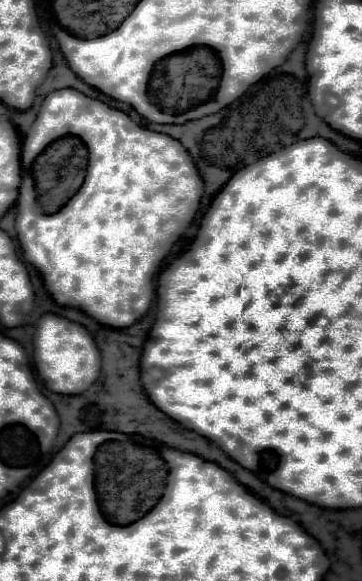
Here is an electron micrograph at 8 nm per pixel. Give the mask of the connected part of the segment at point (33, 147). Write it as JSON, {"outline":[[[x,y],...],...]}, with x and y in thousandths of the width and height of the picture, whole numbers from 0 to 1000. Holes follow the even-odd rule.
{"outline":[[[163,153],[163,157],[146,157],[124,167],[108,182],[105,189],[94,188],[94,198],[61,200],[69,219],[66,227],[55,232],[66,232],[69,239],[58,238],[61,250],[61,291],[75,291],[75,299],[64,298],[58,313],[58,336],[47,343],[47,404],[52,404],[52,418],[64,425],[64,435],[69,435],[69,446],[97,456],[108,463],[108,470],[119,473],[119,484],[135,497],[135,504],[146,508],[146,515],[163,522],[163,525],[196,525],[196,528],[218,528],[224,535],[235,535],[240,542],[262,546],[273,556],[296,559],[296,563],[356,563],[367,559],[373,552],[384,552],[403,539],[406,532],[417,528],[425,516],[428,489],[442,473],[442,468],[461,460],[464,441],[475,422],[522,394],[522,387],[533,384],[539,370],[544,370],[544,360],[550,360],[550,349],[555,349],[555,336],[561,336],[561,325],[566,325],[566,315],[522,267],[522,260],[478,236],[456,232],[456,229],[434,229],[434,225],[417,225],[406,219],[390,219],[378,215],[351,194],[329,191],[329,188],[312,188],[301,184],[296,177],[273,174],[273,170],[257,170],[257,167],[240,167],[207,153]],[[202,232],[224,236],[235,243],[235,250],[246,253],[246,291],[240,291],[240,301],[235,301],[235,312],[224,318],[224,325],[191,343],[185,353],[174,353],[157,367],[146,370],[130,370],[130,367],[113,367],[102,360],[102,346],[97,346],[97,336],[91,336],[91,305],[86,305],[86,281],[91,274],[130,253],[135,246],[169,238],[169,239],[207,239]]]}

